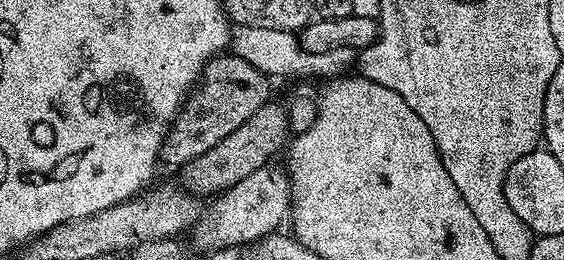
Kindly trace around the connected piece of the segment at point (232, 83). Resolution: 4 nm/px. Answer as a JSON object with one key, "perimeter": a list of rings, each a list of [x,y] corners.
{"perimeter":[[[233,53],[209,59],[200,82],[186,96],[184,109],[178,112],[166,132],[161,154],[164,163],[181,169],[200,157],[200,153],[208,153],[208,149],[220,145],[232,129],[240,129],[240,125],[244,125],[244,121],[248,121],[248,117],[252,117],[252,113],[271,98],[270,83],[271,80],[263,71],[256,69],[256,65],[248,65],[248,61]]]}

